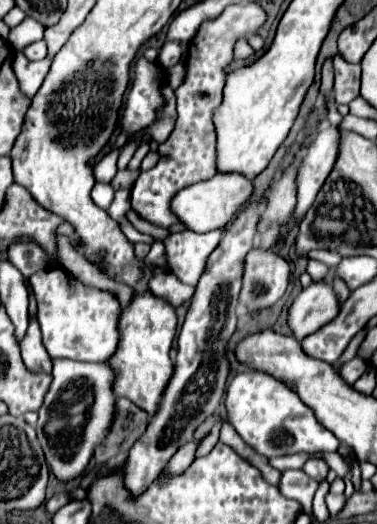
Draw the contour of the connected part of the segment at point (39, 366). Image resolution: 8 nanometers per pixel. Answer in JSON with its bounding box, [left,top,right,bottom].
[20,316,52,372]

